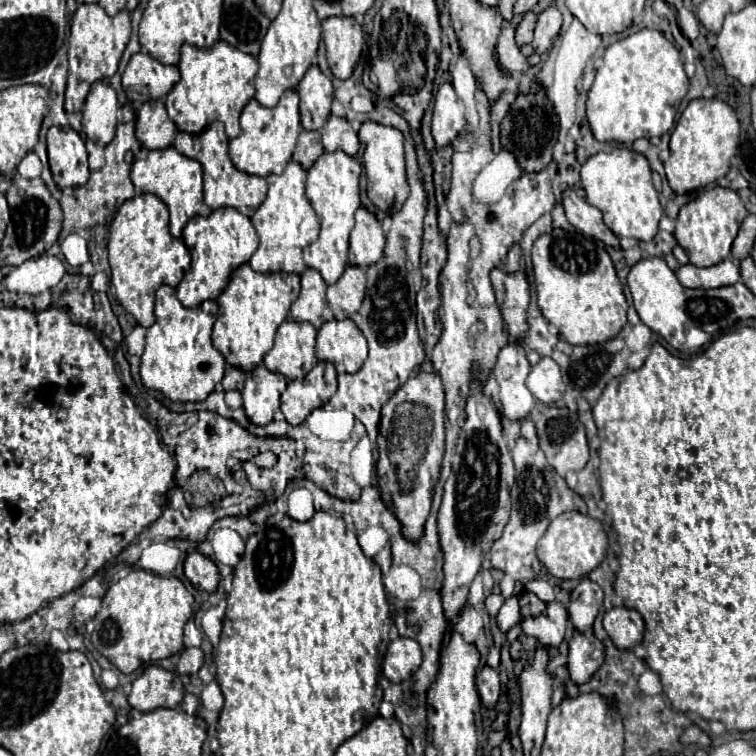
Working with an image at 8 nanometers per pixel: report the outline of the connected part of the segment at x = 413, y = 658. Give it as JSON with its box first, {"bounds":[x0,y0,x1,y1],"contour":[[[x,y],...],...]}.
{"bounds":[382,638,422,684],"contour":[[[398,638],[390,642],[388,652],[384,656],[382,670],[390,682],[400,684],[418,670],[420,662],[422,662],[420,644],[412,638]]]}

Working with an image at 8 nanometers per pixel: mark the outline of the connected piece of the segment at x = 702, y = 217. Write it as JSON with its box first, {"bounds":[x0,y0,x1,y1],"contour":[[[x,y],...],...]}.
{"bounds":[674,186,748,266],"contour":[[[714,186],[704,190],[698,198],[690,200],[680,208],[680,214],[676,218],[676,230],[674,236],[678,244],[686,250],[690,264],[694,266],[714,266],[730,256],[732,242],[738,234],[738,228],[742,220],[748,216],[738,192],[722,186]]]}

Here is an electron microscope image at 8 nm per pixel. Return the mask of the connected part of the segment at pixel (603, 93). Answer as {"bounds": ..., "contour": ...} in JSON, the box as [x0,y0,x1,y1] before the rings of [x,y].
{"bounds":[586,28,688,144],"contour":[[[642,28],[610,44],[586,100],[586,118],[600,142],[632,144],[638,138],[666,134],[675,124],[676,110],[688,92],[688,76],[680,52],[662,32]]]}

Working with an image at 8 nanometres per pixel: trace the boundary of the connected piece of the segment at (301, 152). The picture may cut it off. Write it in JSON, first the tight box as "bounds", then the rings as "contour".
{"bounds":[294,130,324,168],"contour":[[[302,130],[298,136],[298,146],[294,150],[294,160],[302,166],[302,168],[310,168],[316,158],[320,158],[320,154],[324,154],[324,148],[320,144],[320,132],[318,130]]]}

